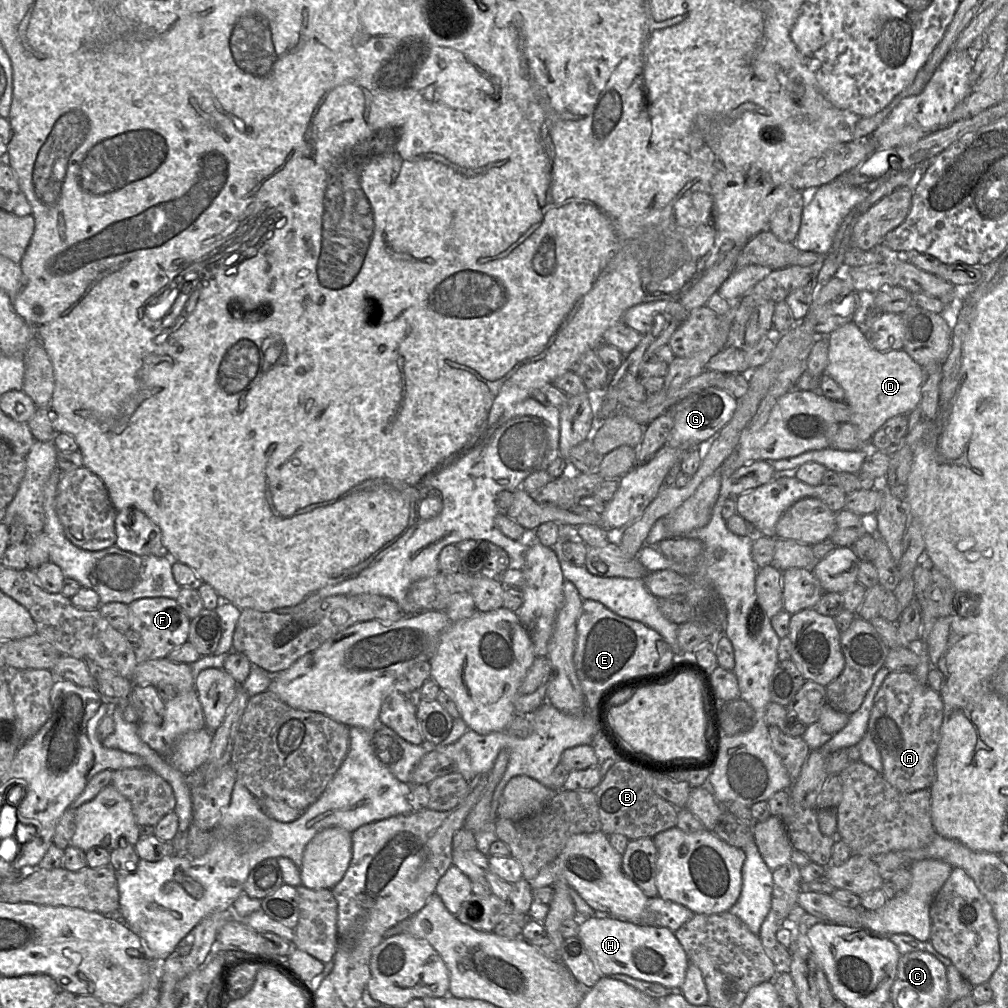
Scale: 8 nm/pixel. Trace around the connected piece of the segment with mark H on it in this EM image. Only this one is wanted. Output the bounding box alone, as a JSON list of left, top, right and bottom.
[577,917,689,991]

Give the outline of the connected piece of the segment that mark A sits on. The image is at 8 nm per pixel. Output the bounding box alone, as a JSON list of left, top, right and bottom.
[867,672,944,793]

